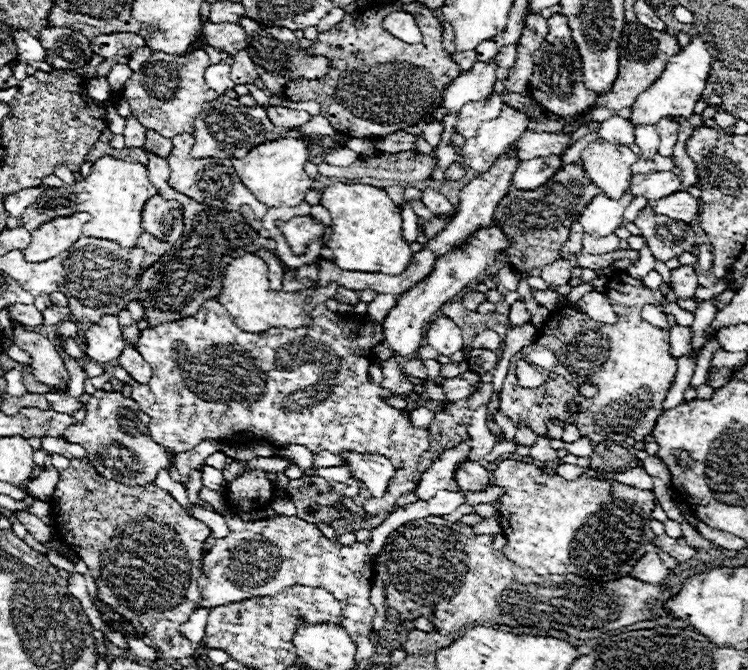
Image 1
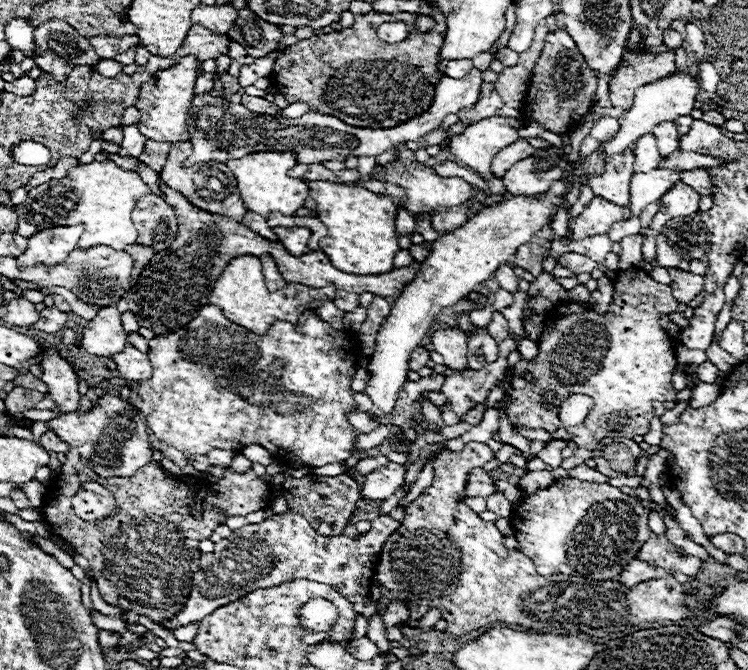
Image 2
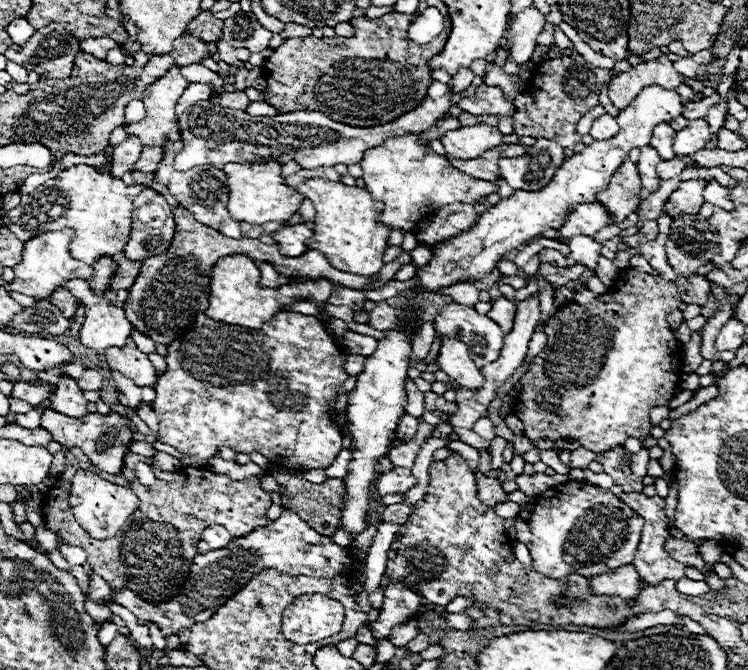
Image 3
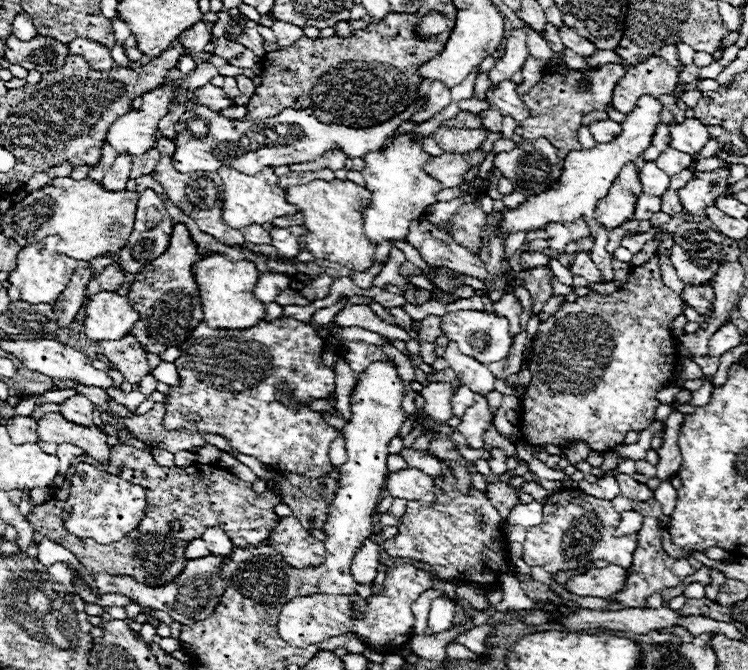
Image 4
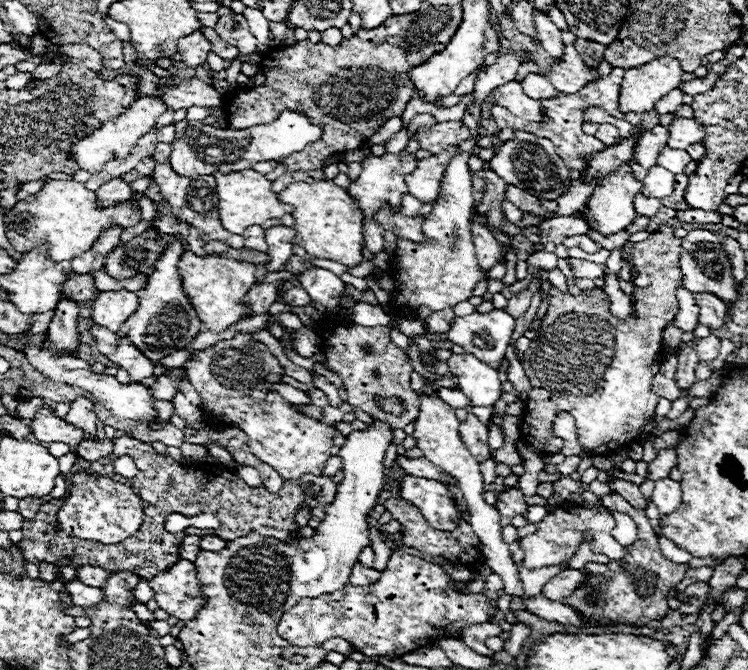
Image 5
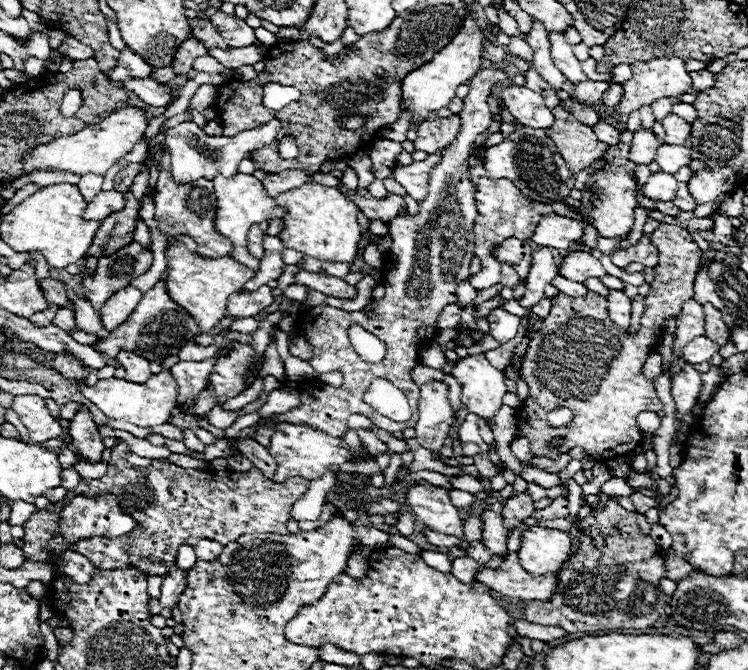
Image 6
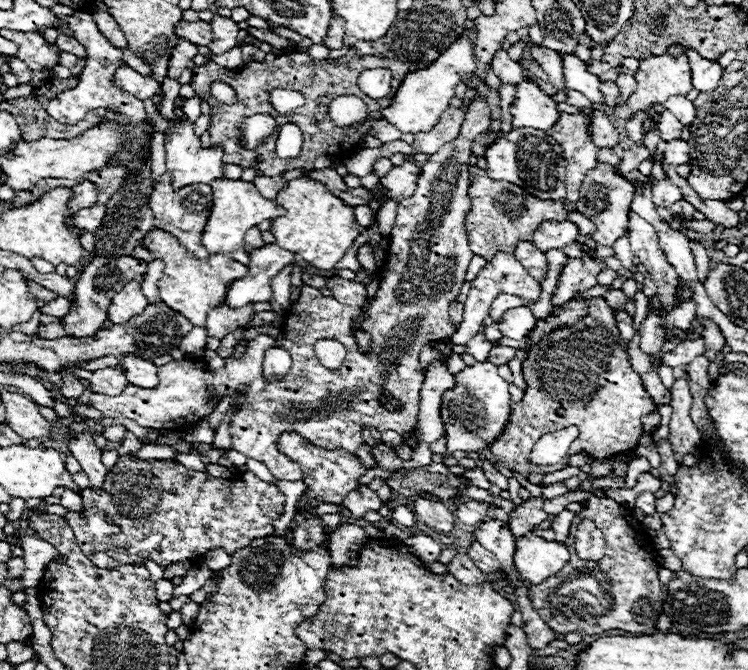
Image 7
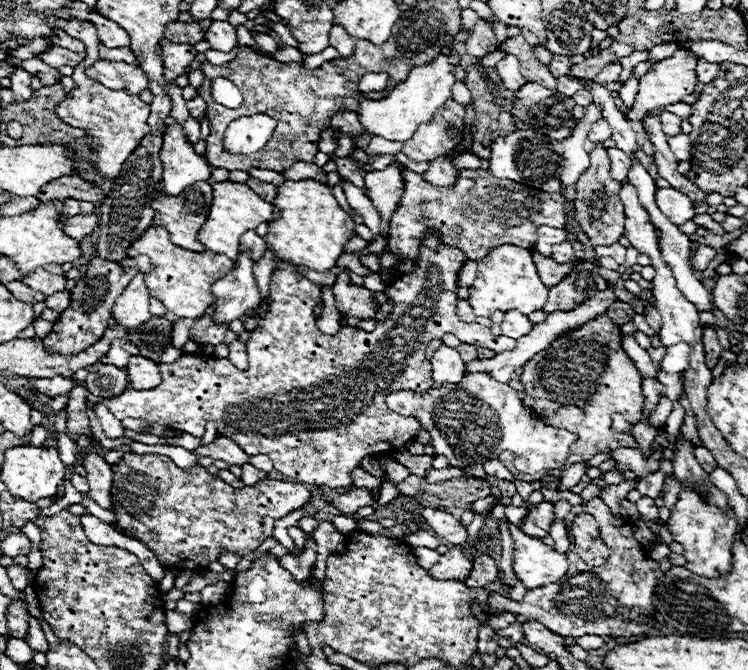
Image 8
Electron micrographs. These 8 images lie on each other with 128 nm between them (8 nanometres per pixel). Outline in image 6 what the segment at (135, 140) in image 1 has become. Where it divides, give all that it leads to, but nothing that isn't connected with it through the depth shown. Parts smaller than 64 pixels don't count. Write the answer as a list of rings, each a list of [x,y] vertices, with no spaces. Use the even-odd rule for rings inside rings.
[[[110,190],[110,192],[100,192],[88,206],[84,212],[86,220],[104,220],[108,214],[118,212],[124,208],[124,194]]]

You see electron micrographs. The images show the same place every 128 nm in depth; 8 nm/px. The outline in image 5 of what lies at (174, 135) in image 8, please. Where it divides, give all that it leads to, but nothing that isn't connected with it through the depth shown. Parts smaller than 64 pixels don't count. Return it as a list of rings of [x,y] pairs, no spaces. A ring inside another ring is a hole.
[[[284,112],[270,124],[258,124],[246,130],[220,130],[214,126],[206,126],[198,120],[182,120],[176,122],[176,136],[172,142],[172,156],[170,166],[180,176],[204,176],[214,174],[216,170],[222,174],[240,172],[252,168],[254,162],[262,160],[278,160],[290,156],[292,152],[302,152],[308,142],[316,142],[322,136],[322,130],[304,114],[298,112]]]

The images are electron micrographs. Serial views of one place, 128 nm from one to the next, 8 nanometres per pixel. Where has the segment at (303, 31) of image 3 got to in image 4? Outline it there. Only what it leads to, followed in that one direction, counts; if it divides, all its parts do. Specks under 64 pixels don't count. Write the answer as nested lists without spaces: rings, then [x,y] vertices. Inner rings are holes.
[[[274,20],[272,30],[274,30],[274,34],[276,34],[280,46],[290,46],[294,40],[298,40],[300,36],[304,36],[300,26],[288,24],[288,22],[280,22],[280,20]]]

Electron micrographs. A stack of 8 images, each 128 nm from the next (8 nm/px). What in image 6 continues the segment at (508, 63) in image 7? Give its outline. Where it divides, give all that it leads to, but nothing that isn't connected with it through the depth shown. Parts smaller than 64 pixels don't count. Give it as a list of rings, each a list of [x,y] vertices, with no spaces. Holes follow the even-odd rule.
[[[470,12],[464,20],[462,30],[456,34],[454,42],[450,42],[450,46],[434,54],[434,58],[426,62],[426,66],[420,66],[418,70],[406,74],[406,78],[402,80],[402,110],[410,110],[410,126],[414,124],[416,118],[428,118],[430,112],[448,106],[448,102],[456,96],[456,88],[478,74],[482,58],[486,58],[492,64],[502,64],[506,62],[508,54],[502,50],[502,46],[492,44],[484,36],[484,32],[474,22],[474,16]]]

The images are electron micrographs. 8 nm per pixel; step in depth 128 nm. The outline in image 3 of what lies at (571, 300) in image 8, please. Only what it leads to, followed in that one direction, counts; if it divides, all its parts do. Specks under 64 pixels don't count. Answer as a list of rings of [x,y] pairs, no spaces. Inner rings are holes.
[[[572,238],[570,244],[570,256],[576,264],[584,264],[590,270],[596,270],[596,262],[598,262],[598,254],[602,244],[592,240],[592,238]]]

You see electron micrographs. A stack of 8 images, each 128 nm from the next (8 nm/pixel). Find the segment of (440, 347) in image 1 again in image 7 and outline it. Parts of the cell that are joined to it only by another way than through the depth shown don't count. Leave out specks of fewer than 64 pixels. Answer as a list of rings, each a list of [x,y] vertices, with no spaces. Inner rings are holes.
[[[476,362],[474,366],[468,366],[466,370],[456,374],[456,386],[462,386],[462,392],[454,392],[454,400],[446,400],[446,402],[454,402],[456,406],[442,406],[440,408],[440,418],[444,422],[444,436],[446,436],[446,450],[448,452],[482,452],[484,448],[488,448],[504,430],[506,424],[510,420],[512,414],[512,406],[510,406],[510,394],[508,394],[508,382],[498,374],[498,368],[490,362]]]

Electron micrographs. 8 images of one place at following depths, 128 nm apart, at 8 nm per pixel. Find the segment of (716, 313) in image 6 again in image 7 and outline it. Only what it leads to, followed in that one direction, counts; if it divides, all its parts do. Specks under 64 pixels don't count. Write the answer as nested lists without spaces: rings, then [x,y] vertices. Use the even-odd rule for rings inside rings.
[[[700,318],[700,322],[704,326],[704,334],[702,334],[702,338],[704,338],[704,354],[712,362],[712,360],[716,360],[716,354],[726,346],[726,340],[724,340],[722,332],[718,330],[718,326],[714,324],[714,320]]]

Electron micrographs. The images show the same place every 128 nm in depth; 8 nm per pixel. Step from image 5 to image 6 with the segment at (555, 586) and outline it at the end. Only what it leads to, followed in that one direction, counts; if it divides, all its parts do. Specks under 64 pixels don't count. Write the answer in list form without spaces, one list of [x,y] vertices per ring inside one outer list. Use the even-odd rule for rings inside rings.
[[[510,554],[498,568],[478,570],[476,580],[510,598],[546,600],[552,598],[554,594],[556,574],[550,574],[546,578],[534,578],[526,574],[526,570],[522,570],[518,562],[518,554]]]

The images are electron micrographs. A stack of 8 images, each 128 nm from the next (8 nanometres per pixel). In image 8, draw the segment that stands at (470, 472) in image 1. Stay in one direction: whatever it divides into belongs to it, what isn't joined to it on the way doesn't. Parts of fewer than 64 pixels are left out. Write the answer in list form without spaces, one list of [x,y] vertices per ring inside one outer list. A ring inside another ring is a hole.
[[[542,502],[542,504],[530,508],[530,514],[526,516],[524,524],[520,524],[520,530],[524,534],[544,538],[550,534],[552,522],[554,522],[554,506],[550,502]]]

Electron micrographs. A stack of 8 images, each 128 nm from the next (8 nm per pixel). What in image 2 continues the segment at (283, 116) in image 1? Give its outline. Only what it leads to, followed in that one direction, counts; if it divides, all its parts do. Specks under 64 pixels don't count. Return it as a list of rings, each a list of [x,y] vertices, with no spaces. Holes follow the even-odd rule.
[[[242,94],[242,104],[250,110],[250,112],[256,112],[256,114],[262,114],[262,112],[270,112],[270,116],[274,116],[278,112],[278,106],[266,102],[264,98],[258,98],[258,96],[248,96],[248,94]]]

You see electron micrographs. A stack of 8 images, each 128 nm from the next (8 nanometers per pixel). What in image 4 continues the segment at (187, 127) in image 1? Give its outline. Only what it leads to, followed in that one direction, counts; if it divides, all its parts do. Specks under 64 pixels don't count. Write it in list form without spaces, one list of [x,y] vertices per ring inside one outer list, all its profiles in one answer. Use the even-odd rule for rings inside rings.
[[[164,84],[154,88],[142,96],[142,108],[130,110],[126,116],[120,116],[108,130],[106,142],[118,154],[140,156],[154,148],[156,138],[154,132],[158,128],[160,118],[168,114],[168,106],[176,96],[174,84]]]

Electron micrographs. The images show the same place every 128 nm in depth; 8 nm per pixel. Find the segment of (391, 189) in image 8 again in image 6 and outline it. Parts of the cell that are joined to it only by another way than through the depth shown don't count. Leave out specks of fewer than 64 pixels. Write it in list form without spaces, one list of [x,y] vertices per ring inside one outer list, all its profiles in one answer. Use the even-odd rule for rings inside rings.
[[[438,152],[438,154],[430,154],[424,162],[412,162],[410,166],[396,166],[392,172],[392,178],[406,190],[408,196],[412,196],[418,202],[428,192],[430,170],[438,164],[440,156],[442,154]]]

